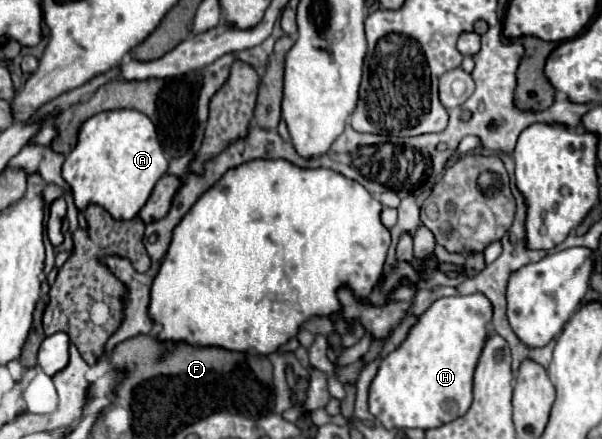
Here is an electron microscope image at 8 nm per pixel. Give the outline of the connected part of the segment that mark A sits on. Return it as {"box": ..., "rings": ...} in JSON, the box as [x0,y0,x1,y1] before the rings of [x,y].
{"box":[63,109,167,219],"rings":[[[113,109],[89,117],[79,131],[75,149],[63,163],[63,179],[73,191],[77,209],[95,203],[115,219],[133,219],[149,199],[159,177],[167,173],[167,159],[157,141],[155,125],[135,109]]]}

